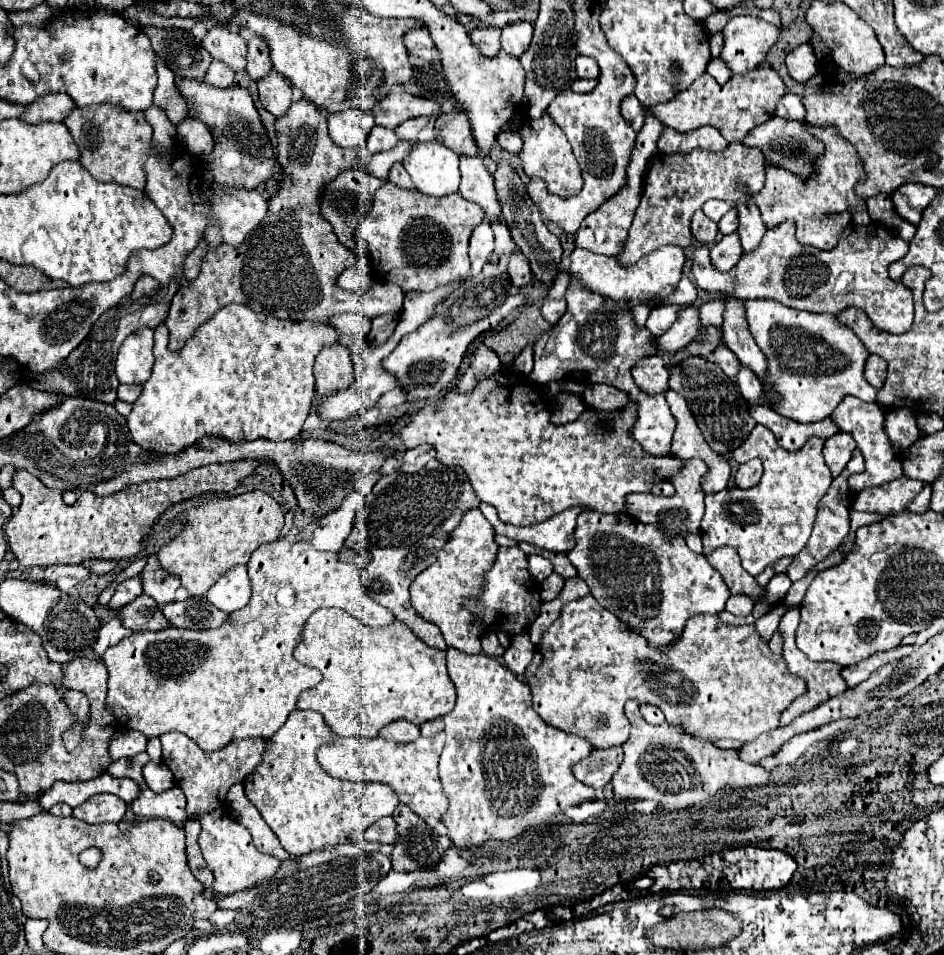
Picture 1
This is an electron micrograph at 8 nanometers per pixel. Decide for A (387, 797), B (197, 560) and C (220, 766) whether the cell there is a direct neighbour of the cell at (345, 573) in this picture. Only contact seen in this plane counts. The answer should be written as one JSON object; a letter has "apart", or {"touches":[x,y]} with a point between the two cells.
{"A":{"touches":[282,725]},"B":{"touches":[259,546]},"C":{"touches":[214,749]}}

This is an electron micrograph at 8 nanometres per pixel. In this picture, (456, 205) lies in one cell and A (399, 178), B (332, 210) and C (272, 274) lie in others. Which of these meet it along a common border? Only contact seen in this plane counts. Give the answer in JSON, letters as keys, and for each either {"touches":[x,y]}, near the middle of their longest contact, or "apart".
{"A":{"touches":[400,186]},"B":{"touches":[375,192]},"C":{"touches":[393,283]}}

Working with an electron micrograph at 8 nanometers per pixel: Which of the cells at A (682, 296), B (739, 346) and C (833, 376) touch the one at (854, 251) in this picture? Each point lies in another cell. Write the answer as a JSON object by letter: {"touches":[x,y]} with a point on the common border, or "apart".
{"A":{"touches":[695,285]},"B":{"touches":[735,294]},"C":{"touches":[790,307]}}

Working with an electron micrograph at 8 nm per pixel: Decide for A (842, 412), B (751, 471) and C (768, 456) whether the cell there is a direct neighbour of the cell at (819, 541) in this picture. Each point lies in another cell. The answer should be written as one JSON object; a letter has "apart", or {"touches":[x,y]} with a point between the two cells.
{"A":{"touches":[857,473]},"B":"apart","C":{"touches":[815,517]}}

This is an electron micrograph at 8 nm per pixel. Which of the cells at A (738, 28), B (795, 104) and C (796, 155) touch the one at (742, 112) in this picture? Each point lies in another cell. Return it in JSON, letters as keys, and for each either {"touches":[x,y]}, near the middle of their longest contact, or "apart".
{"A":{"touches":[746,71]},"B":{"touches":[778,101]},"C":{"touches":[758,125]}}

